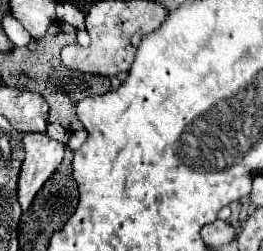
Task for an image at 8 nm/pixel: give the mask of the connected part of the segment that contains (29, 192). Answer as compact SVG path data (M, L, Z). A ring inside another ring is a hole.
M25 133L23 135L25 145L25 161L21 165L19 175L19 203L23 209L27 209L37 195L37 191L43 187L43 183L55 173L59 163L63 161L65 145L51 139L47 133Z

